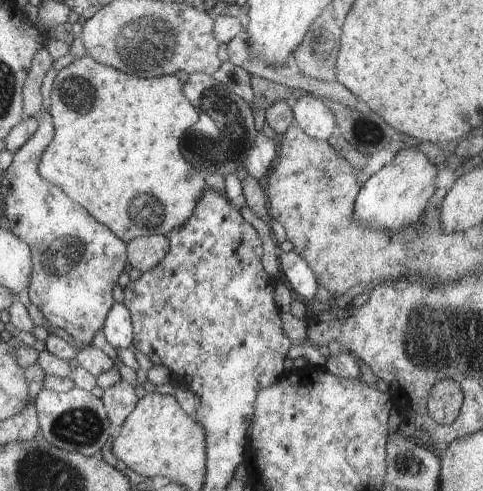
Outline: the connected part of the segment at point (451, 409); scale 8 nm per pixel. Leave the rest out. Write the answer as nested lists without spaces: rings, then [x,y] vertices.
[[[439,380],[427,395],[426,411],[433,421],[445,425],[459,415],[464,395],[453,380]]]

